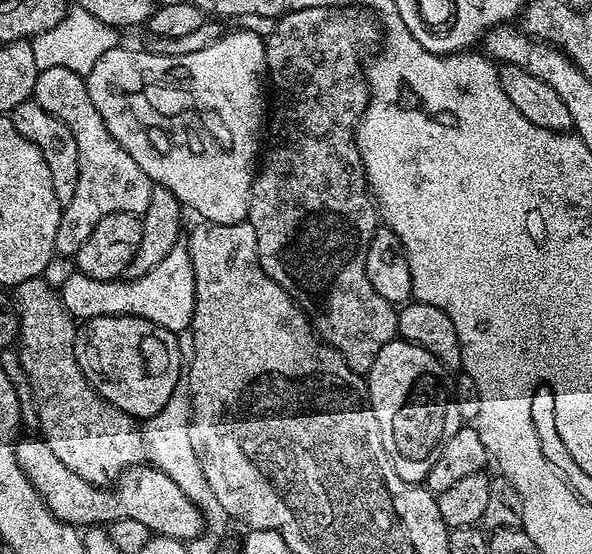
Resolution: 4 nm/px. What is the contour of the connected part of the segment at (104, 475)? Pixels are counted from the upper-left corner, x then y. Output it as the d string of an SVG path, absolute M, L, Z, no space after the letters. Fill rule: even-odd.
M39 277L24 281L16 289L16 306L18 309L18 341L16 350L18 360L30 382L33 406L38 406L38 427L41 438L60 461L74 473L80 473L84 481L95 485L110 485L124 474L129 467L137 467L143 462L148 448L139 424L128 413L116 409L106 399L101 399L93 385L84 377L76 361L74 337L76 320L64 309L61 294L46 284L45 278Z

